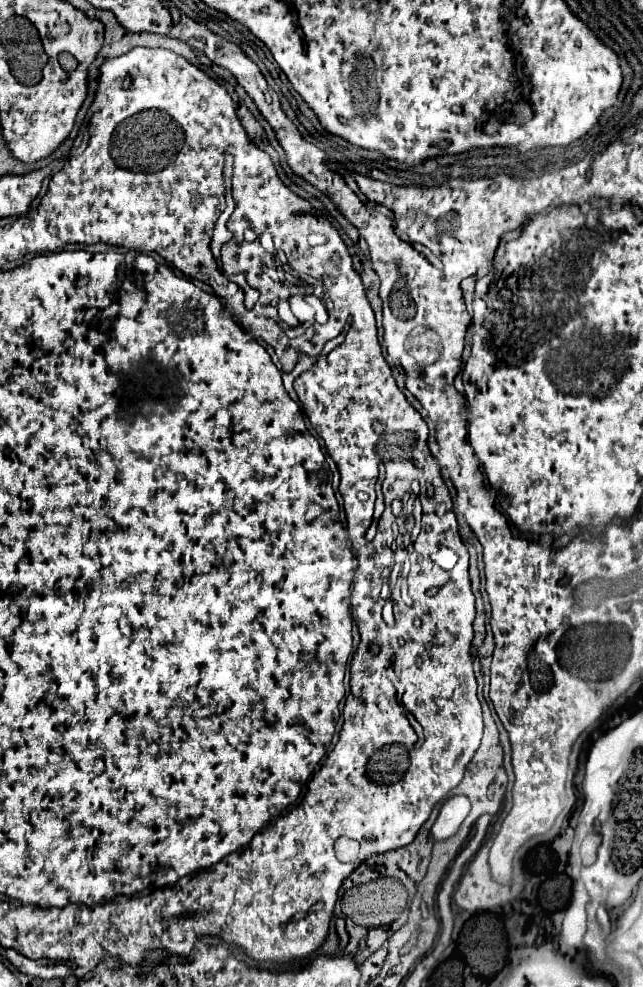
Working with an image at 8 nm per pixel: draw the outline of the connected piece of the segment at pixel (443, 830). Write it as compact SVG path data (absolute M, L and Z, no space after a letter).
M451 796L449 800L445 800L445 804L431 828L433 838L435 840L451 838L463 824L463 820L467 818L469 810L471 810L471 802L467 796Z

